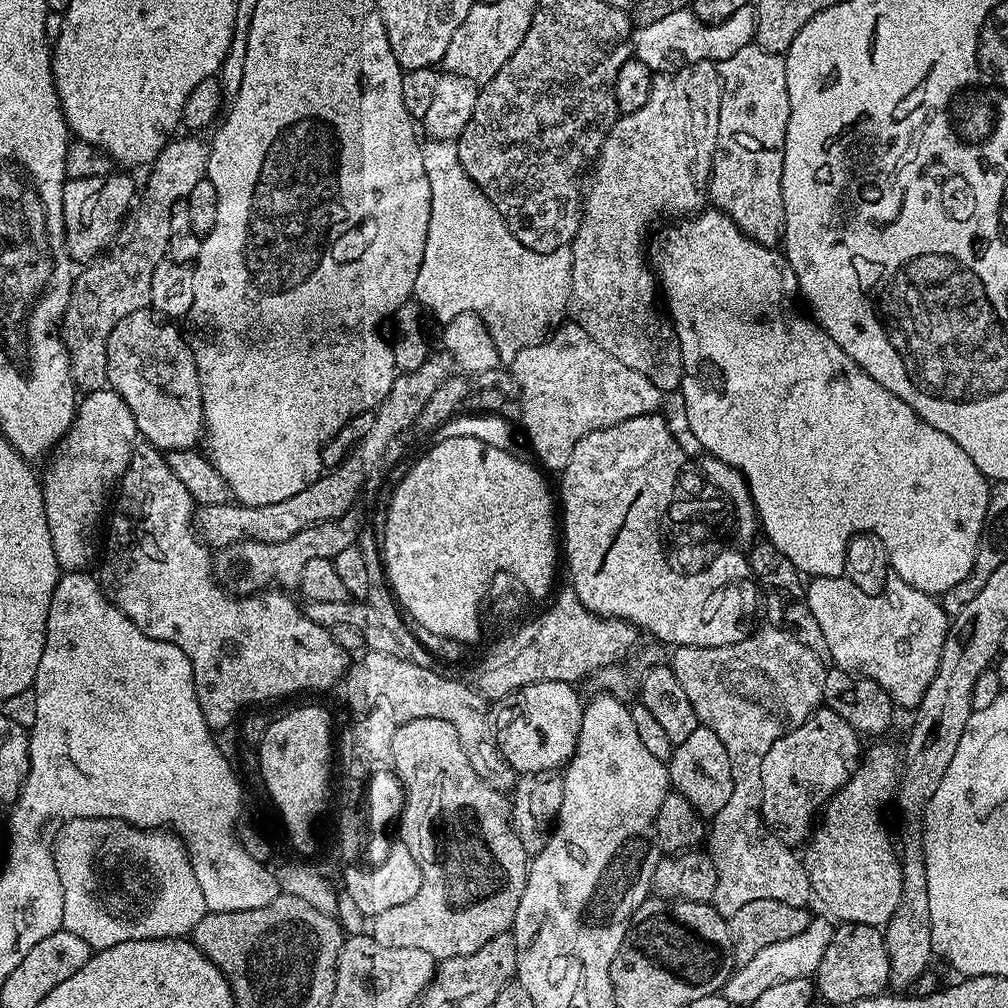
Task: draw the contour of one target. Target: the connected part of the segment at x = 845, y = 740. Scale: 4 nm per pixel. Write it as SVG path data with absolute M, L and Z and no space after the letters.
M819 707L811 716L794 730L790 730L770 750L766 750L766 758L762 758L760 785L762 786L762 802L760 815L764 817L764 826L772 835L777 836L783 844L789 846L803 845L809 839L814 828L814 817L827 804L828 799L852 777L857 764L862 759L861 737L834 710Z

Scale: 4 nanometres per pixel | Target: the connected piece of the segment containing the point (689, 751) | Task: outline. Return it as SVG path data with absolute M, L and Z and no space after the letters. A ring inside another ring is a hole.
M703 726L696 728L686 742L673 747L667 766L671 787L684 795L698 815L714 817L722 806L726 806L726 802L730 802L730 794L734 790L730 754L726 754L726 746L722 746L722 738L718 738L714 730Z

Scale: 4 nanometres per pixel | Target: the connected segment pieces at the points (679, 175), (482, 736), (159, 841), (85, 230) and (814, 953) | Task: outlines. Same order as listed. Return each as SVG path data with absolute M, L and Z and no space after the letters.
M711 60L685 64L671 72L653 75L650 98L646 98L646 106L642 106L642 110L623 113L602 142L582 192L578 234L570 245L570 308L571 311L576 311L575 323L579 324L582 330L586 330L586 334L594 338L594 342L598 342L602 350L606 350L606 354L618 358L622 366L630 366L630 370L638 370L642 378L650 378L650 382L654 382L654 386L658 386L662 394L675 393L679 389L684 377L684 367L678 338L666 323L665 317L656 313L658 281L646 255L644 235L659 216L687 218L705 211L710 200L708 183L712 177L712 159L718 138L718 110L721 98L720 70Z
M368 650L360 658L357 664L355 661L349 667L342 681L344 696L356 714L377 708L387 710L396 725L414 718L442 718L442 722L450 722L450 726L458 730L458 742L462 742L462 750L466 750L466 758L470 758L470 766L474 766L474 774L478 774L486 786L505 794L511 793L516 787L518 773L500 753L494 728L492 732L492 724L488 721L489 701L475 687L472 689L460 680L451 680L436 672L435 667L416 666L399 654Z
M78 818L67 820L61 824L60 833L56 835L56 841L50 849L50 864L54 869L54 880L62 886L62 922L63 931L70 934L78 934L78 938L84 939L94 950L118 946L118 942L134 942L135 940L157 940L174 936L184 938L191 933L198 922L209 912L206 906L206 898L202 898L202 886L198 886L198 878L194 878L194 870L190 866L188 851L184 848L184 841L171 830L157 830L154 828L136 828L133 824L127 824L114 818Z
M113 170L106 176L94 178L65 179L62 190L64 235L73 261L91 262L97 259L109 247L108 242L115 236L116 231L119 228L121 231L137 199L138 184L119 171Z
M812 918L802 933L795 935L794 938L773 942L770 946L758 950L750 962L741 963L724 984L722 993L725 999L732 1006L738 1006L738 1004L751 1006L755 999L761 997L770 986L786 982L788 979L815 977L818 962L822 962L822 954L826 954L826 946L830 946L830 938L834 931L833 921L828 920Z

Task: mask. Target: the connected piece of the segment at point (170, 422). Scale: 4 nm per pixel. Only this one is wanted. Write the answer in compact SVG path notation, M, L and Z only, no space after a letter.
M149 309L134 311L108 336L108 387L113 388L130 406L130 414L136 419L136 431L147 443L161 450L192 450L201 443L205 435L204 407L198 382L198 372L194 366L192 351L188 349L185 337L175 329L175 325L158 319Z

